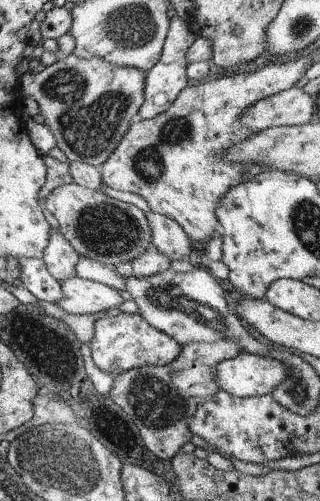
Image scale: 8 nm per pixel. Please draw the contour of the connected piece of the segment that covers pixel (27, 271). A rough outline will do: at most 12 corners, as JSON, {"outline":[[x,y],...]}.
{"outline":[[42,259],[18,261],[21,283],[34,297],[56,304],[61,283]]}

